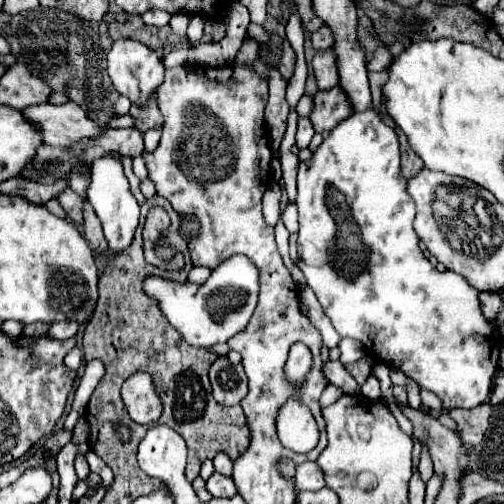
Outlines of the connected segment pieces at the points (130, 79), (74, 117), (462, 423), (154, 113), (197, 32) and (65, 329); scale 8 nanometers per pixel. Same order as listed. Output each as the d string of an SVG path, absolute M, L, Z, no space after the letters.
M122 38L122 40L116 40L108 52L108 74L112 78L114 88L120 94L128 96L134 104L144 104L148 96L162 84L164 66L160 56L154 50L150 50L146 44L132 38Z
M50 102L28 106L22 114L36 124L44 134L44 144L50 146L70 146L72 142L80 142L82 138L100 138L104 132L102 126L92 122L86 112L76 102L66 102L54 106Z
M450 410L450 416L456 420L458 428L456 432L468 446L476 446L482 442L490 412L462 412L462 410Z
M150 98L150 102L146 102L146 106L132 106L130 116L136 120L136 128L140 128L140 130L162 126L162 114L158 110L156 98Z
M190 18L190 26L188 26L188 40L192 44L200 44L202 34L204 34L204 22L206 20L192 20Z
M58 322L58 324L52 324L48 334L54 336L54 338L72 338L74 334L78 332L78 322Z

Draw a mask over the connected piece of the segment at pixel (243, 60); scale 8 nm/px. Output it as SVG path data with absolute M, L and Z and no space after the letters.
M246 38L246 42L242 44L242 48L240 48L238 54L236 54L236 62L242 64L242 66L252 68L254 60L258 58L258 54L260 54L260 44L254 42L252 38Z

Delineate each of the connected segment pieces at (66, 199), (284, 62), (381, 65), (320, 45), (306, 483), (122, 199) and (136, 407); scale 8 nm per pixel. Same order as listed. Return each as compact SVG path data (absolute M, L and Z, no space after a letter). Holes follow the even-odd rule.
M66 188L66 190L58 196L58 200L60 200L62 208L66 210L68 218L70 218L74 224L80 226L80 224L82 224L82 202L84 202L84 198L80 198L74 190Z
M284 40L284 54L282 54L280 64L278 64L278 70L280 70L280 74L282 74L284 80L288 80L288 78L292 76L292 72L294 72L294 64L296 64L296 54L294 54L290 42Z
M381 44L374 51L372 59L367 63L368 71L379 72L387 69L392 63L392 55L386 46Z
M326 24L318 32L312 34L312 46L316 50L326 50L330 46L330 42L334 42L334 34L330 34L330 28Z
M314 462L300 464L300 466L296 468L295 480L296 495L298 495L299 490L314 488L316 486L314 482L317 482L316 488L321 489L325 486L322 471ZM300 478L304 478L304 480L300 480Z
M98 158L92 164L92 182L88 188L88 202L92 204L98 220L102 222L104 236L108 240L108 248L114 254L120 254L126 246L130 246L130 240L134 240L134 232L138 226L138 214L140 206L136 198L132 196L128 188L128 180L124 176L122 164L114 158Z
M136 372L124 382L122 400L136 424L154 424L162 416L162 400L146 372Z

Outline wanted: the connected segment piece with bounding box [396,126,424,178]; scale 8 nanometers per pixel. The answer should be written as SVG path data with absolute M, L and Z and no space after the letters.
M396 126L396 134L400 140L400 158L402 158L402 174L406 178L412 178L416 172L420 172L420 168L424 166L422 160L416 158L416 154L410 150L410 144L406 140L406 134Z

